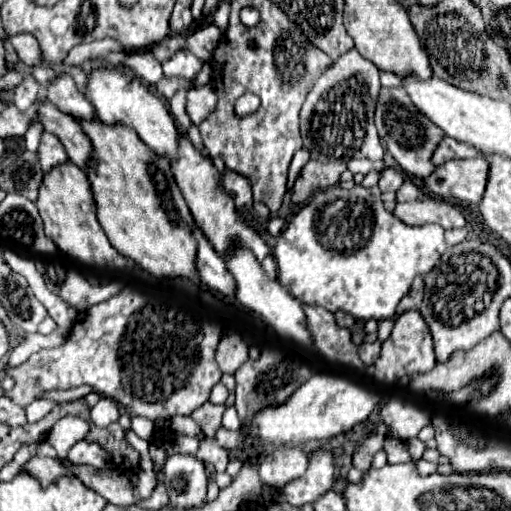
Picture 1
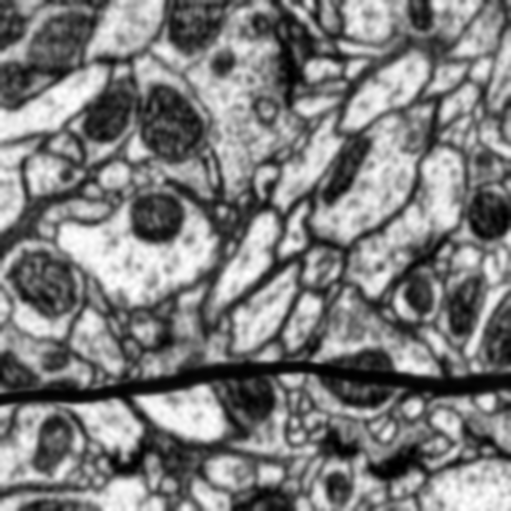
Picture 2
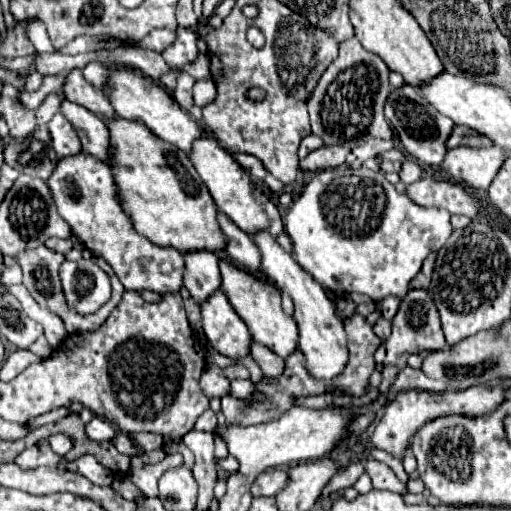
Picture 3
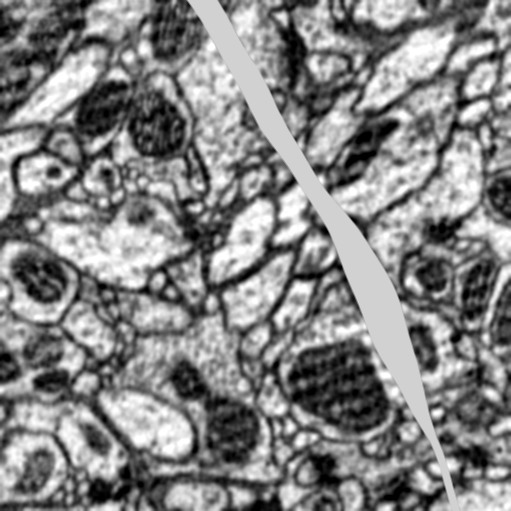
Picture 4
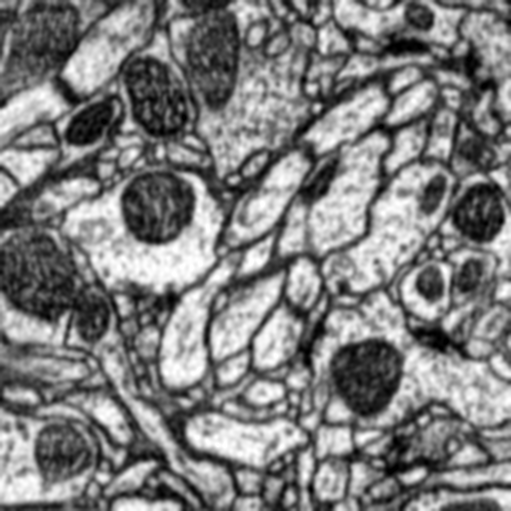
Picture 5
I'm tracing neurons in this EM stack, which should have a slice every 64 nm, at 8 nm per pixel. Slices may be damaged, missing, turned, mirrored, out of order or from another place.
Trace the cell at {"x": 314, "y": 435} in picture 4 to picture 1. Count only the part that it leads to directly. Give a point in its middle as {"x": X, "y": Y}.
{"x": 209, "y": 417}

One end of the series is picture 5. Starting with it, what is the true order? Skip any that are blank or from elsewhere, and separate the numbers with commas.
5, 3, 1, 2, 4

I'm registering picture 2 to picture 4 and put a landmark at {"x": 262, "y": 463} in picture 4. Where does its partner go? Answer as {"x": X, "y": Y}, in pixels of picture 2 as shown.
{"x": 282, "y": 440}

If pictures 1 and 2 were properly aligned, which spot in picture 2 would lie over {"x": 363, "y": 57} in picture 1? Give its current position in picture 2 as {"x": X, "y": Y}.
{"x": 145, "y": 59}

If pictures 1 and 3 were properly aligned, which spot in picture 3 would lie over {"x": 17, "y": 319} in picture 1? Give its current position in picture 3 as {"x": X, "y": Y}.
{"x": 10, "y": 335}

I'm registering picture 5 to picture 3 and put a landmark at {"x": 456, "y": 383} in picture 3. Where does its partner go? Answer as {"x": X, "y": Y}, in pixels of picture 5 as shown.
{"x": 54, "y": 383}

